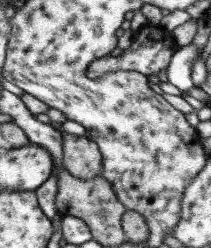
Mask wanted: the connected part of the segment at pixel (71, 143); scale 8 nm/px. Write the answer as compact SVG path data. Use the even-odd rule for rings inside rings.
M50 122L61 133L63 145L63 163L66 171L78 179L94 179L102 172L103 157L99 145L86 136L66 134L60 129L60 123Z

